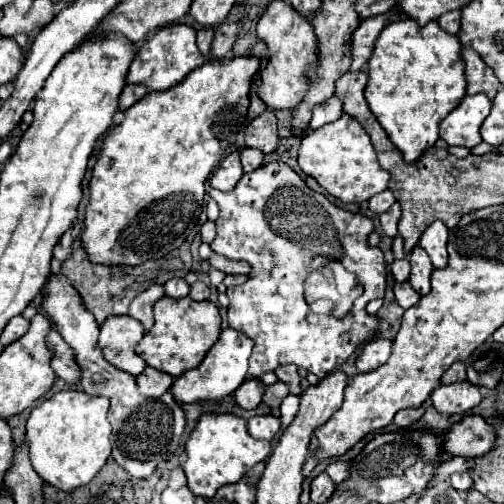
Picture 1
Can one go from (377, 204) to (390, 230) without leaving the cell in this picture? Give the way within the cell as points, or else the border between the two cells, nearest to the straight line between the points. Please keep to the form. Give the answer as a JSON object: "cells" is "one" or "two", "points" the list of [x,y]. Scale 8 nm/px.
{"cells":"two","points":[[379,215],[388,212],[389,208],[391,208],[391,206],[396,201]]}

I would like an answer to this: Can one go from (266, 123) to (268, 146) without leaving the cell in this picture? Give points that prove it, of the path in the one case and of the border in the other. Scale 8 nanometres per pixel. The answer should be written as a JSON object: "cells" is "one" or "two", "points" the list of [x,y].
{"cells":"one","points":[[268,135]]}

